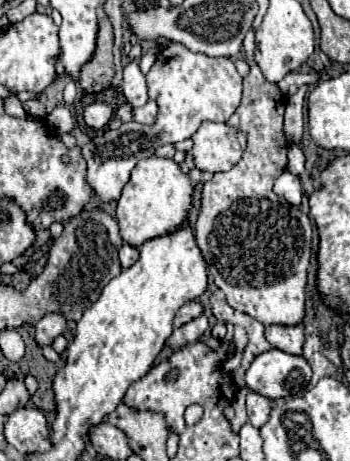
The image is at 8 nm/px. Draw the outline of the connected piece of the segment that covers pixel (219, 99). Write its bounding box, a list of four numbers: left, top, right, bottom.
[81,44,241,202]

